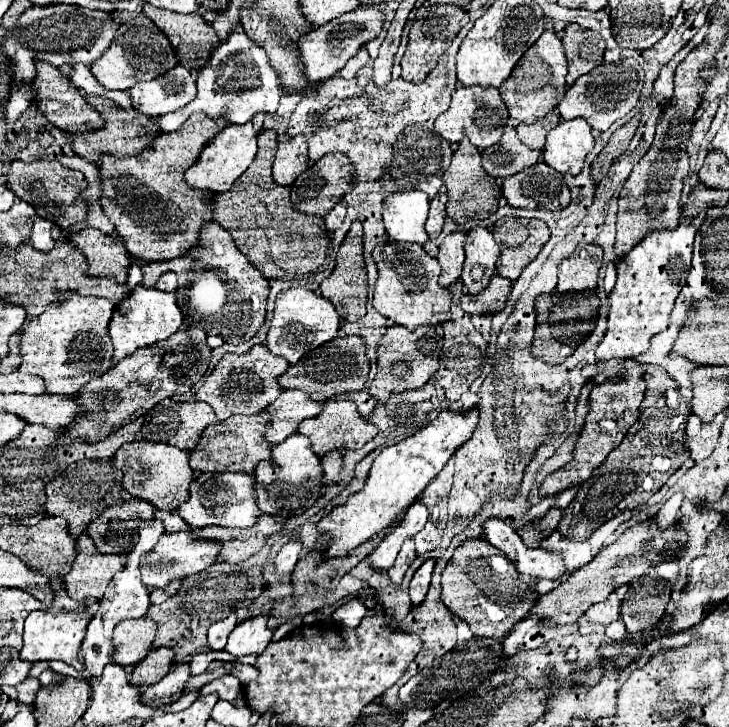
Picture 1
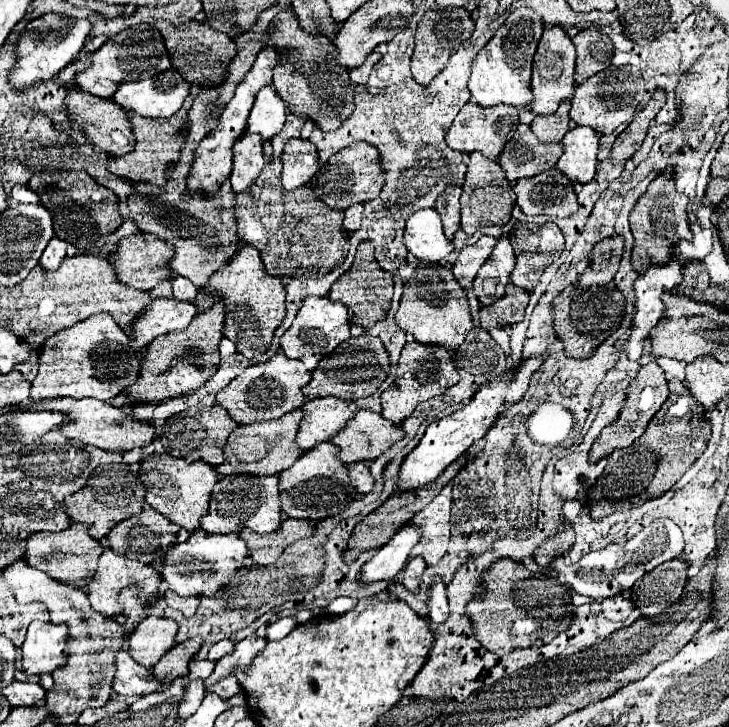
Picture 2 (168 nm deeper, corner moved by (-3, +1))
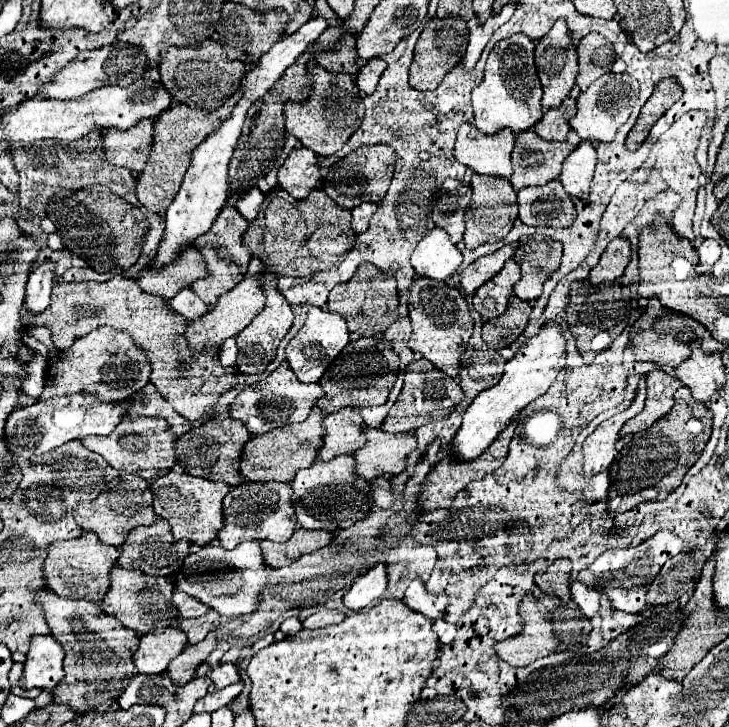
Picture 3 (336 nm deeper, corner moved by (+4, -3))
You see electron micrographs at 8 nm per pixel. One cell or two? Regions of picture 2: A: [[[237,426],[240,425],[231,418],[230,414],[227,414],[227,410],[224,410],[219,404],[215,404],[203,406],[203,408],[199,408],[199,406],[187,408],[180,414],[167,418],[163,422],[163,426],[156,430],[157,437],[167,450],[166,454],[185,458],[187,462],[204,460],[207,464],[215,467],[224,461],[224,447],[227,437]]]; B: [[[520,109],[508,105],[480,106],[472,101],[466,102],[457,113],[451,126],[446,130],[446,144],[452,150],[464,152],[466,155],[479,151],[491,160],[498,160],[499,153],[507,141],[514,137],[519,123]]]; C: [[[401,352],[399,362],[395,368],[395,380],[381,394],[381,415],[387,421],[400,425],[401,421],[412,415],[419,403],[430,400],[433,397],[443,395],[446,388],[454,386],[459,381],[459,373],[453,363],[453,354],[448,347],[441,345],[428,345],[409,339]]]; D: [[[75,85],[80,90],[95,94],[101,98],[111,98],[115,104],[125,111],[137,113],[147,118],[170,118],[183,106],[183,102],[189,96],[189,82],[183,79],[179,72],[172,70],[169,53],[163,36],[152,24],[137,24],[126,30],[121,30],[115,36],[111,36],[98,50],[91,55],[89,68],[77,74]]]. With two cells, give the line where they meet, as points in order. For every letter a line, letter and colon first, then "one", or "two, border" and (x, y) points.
A: one
B: one
C: one
D: two, border (171, 68), (168, 67), (150, 77), (136, 81), (126, 81), (112, 94), (112, 97)

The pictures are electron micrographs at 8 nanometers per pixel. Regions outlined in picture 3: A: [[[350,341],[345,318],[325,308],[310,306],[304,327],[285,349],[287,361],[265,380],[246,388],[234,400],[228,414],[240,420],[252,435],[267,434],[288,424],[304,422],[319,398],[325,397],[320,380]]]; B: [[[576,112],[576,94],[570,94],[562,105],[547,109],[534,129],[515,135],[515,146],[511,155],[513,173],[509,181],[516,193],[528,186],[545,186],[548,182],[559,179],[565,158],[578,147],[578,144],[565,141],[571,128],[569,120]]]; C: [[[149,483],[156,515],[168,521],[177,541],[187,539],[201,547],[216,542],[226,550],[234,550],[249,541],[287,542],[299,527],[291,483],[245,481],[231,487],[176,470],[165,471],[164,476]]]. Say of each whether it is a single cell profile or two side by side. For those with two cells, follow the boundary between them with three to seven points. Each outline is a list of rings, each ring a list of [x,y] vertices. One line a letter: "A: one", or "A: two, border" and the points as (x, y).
A: two, border (286, 361), (293, 373), (301, 381), (305, 383), (319, 383)
B: two, border (532, 129), (544, 139), (564, 141)
C: two, border (231, 487), (221, 501), (223, 525), (217, 532), (216, 541)

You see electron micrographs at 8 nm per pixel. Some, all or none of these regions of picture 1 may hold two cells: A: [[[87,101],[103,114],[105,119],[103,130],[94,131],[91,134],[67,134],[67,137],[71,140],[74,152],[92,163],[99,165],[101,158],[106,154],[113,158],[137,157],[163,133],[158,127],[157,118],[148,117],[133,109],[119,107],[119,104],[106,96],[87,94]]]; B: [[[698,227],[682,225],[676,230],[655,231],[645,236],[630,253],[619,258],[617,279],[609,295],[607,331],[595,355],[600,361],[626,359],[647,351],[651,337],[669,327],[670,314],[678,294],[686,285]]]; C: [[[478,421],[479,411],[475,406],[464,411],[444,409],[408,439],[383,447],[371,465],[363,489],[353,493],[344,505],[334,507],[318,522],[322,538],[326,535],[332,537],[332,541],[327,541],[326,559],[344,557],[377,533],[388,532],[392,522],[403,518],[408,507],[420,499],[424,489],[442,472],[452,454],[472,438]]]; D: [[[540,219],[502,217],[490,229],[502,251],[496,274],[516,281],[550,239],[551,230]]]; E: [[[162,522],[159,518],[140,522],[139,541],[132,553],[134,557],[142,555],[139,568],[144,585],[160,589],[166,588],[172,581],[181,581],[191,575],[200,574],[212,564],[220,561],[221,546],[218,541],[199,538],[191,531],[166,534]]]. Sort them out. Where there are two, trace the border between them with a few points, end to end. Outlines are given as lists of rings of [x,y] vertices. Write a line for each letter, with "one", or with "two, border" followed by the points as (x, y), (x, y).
A: one
B: one
C: one
D: one
E: two, border (164, 532), (154, 546), (142, 556)

